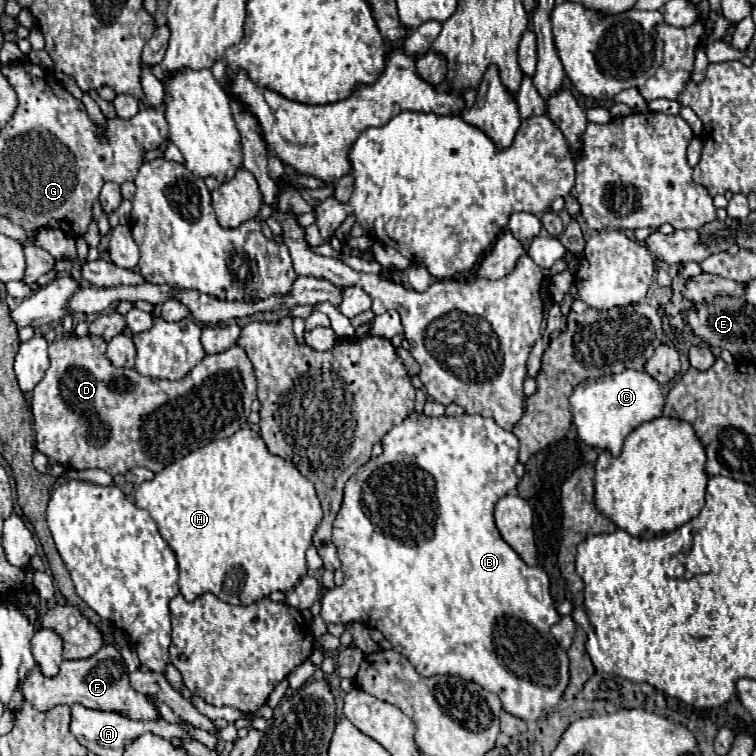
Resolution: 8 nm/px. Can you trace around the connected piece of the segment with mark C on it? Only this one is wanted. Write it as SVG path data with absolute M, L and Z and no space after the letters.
M625 370L609 378L585 380L571 394L573 424L577 428L579 438L587 446L609 450L613 456L621 454L623 440L637 426L655 420L663 414L663 404L665 398L661 386L647 372L637 372L637 370Z

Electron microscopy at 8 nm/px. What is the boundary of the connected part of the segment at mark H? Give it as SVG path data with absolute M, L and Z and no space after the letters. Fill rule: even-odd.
M241 428L237 430L231 438L223 438L223 440L213 440L209 442L207 446L191 452L189 456L169 464L167 468L163 468L161 472L155 474L153 480L149 482L143 482L139 486L139 490L135 492L135 506L137 508L143 508L151 514L151 518L157 522L157 528L163 536L163 540L169 544L169 548L175 552L177 556L177 564L179 564L179 590L183 594L185 600L193 602L195 598L211 592L215 594L219 600L227 602L227 604L233 604L233 606L249 606L265 596L269 596L271 592L287 592L291 590L299 580L301 576L307 572L307 560L305 560L305 552L307 548L311 546L311 538L313 538L313 532L317 530L317 526L321 524L321 518L323 518L323 512L321 512L321 504L319 504L319 498L315 494L315 488L313 484L309 484L309 480L305 476L301 476L301 472L285 462L283 458L279 456L273 456L269 454L265 442L261 440L259 432L251 430L251 428Z

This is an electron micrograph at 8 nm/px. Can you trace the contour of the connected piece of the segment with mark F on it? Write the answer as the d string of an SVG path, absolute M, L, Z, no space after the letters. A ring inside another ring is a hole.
M103 646L97 654L93 654L87 660L63 660L61 670L57 676L47 678L41 668L35 668L25 676L21 682L23 698L33 704L39 712L47 712L49 708L55 708L59 704L83 704L85 708L103 710L103 712L121 712L123 716L129 716L131 720L157 720L161 718L157 706L143 694L135 692L127 678L127 668L121 658L121 654L113 646Z

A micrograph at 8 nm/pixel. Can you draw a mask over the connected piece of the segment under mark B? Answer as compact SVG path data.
M413 412L399 426L393 426L391 432L387 432L383 438L383 454L379 458L371 458L365 466L361 466L345 486L343 506L333 522L333 544L337 546L337 554L341 560L343 586L331 588L323 596L321 618L327 626L339 622L343 624L361 622L367 628L371 628L373 624L393 644L393 650L403 654L421 676L447 674L447 676L461 676L463 680L473 680L475 684L481 684L481 688L497 694L505 712L525 722L531 722L531 720L541 720L551 708L555 708L561 702L563 692L569 686L569 658L567 652L563 652L563 648L551 636L551 626L557 624L561 616L555 610L553 598L549 594L547 572L541 566L527 566L517 556L517 552L501 538L493 522L493 508L497 500L509 494L519 482L513 472L513 466L517 464L517 450L519 450L519 440L513 436L513 432L505 432L491 418L483 418L479 414L475 416L461 414L455 418L447 416L427 418L425 414Z

